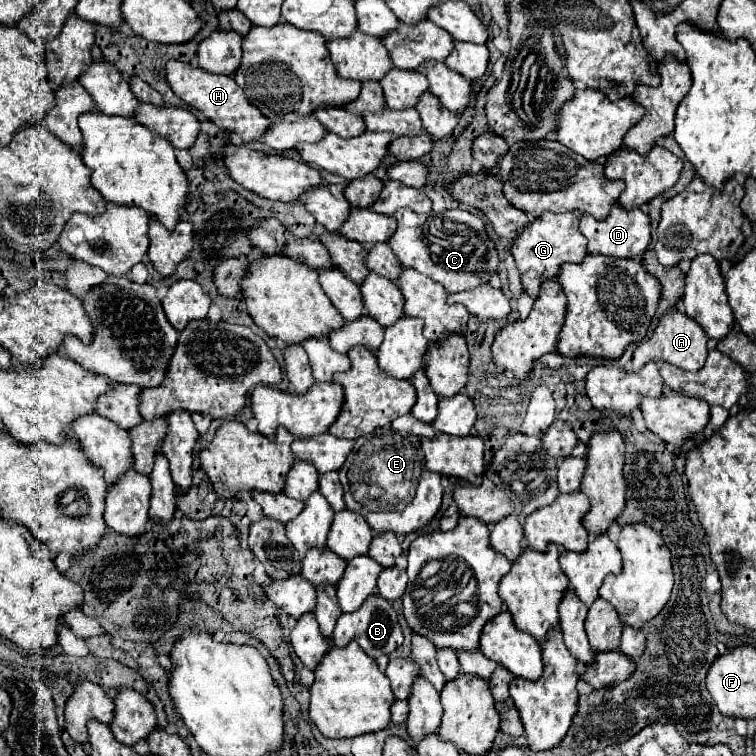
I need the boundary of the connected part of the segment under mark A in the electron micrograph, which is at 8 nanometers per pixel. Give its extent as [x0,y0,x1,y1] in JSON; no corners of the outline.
[632,308,708,372]

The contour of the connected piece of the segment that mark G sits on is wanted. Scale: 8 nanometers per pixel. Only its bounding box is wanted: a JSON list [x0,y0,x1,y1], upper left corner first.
[510,212,588,298]

